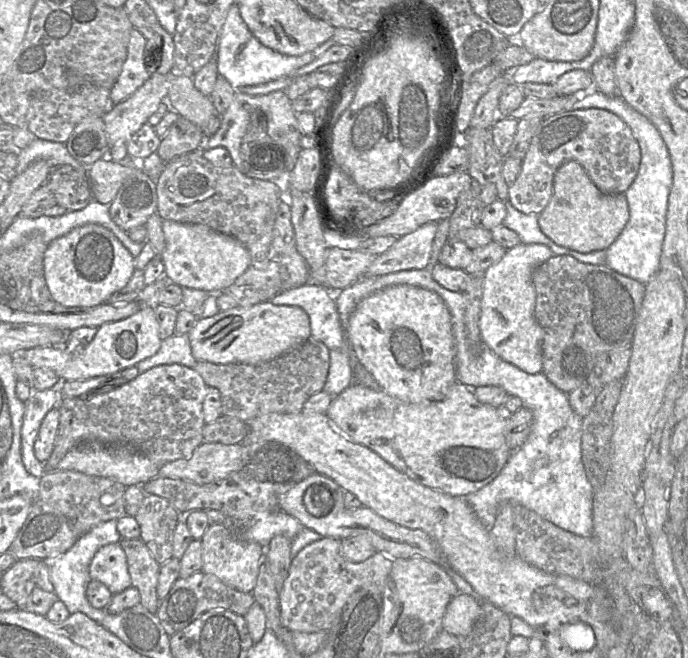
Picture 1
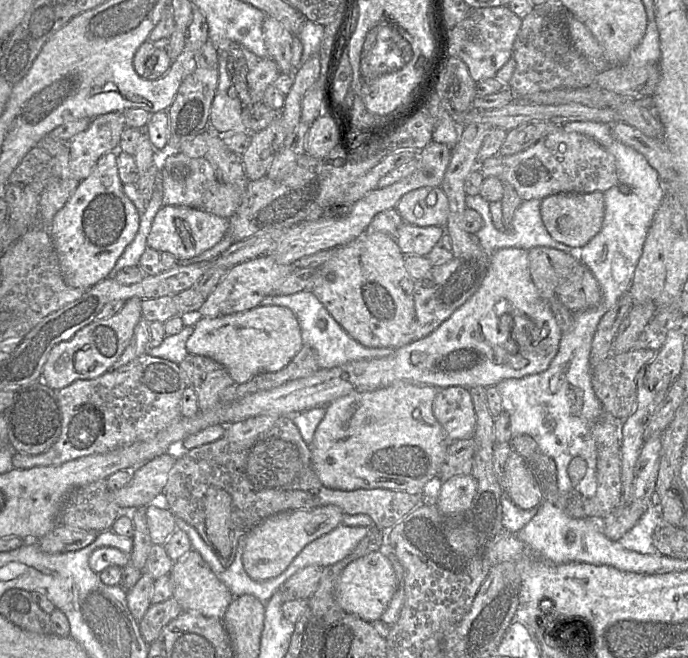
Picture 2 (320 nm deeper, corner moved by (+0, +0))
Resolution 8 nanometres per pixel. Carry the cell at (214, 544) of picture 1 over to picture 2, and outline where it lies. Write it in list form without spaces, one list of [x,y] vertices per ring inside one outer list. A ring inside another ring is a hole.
[[[195,550],[174,562],[168,575],[173,585],[173,598],[184,611],[193,611],[206,617],[221,619],[232,600],[233,594],[222,583],[202,556]]]

